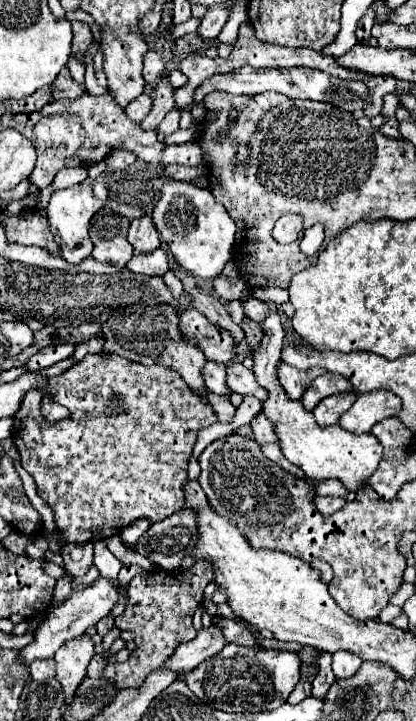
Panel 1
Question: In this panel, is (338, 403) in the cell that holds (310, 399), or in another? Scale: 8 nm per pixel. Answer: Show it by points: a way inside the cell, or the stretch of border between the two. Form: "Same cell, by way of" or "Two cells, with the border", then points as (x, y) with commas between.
Two cells, with the border (312, 412), (317, 407), (317, 404), (319, 404), (319, 402), (323, 400), (323, 398), (328, 398), (333, 394), (350, 392), (353, 390)

